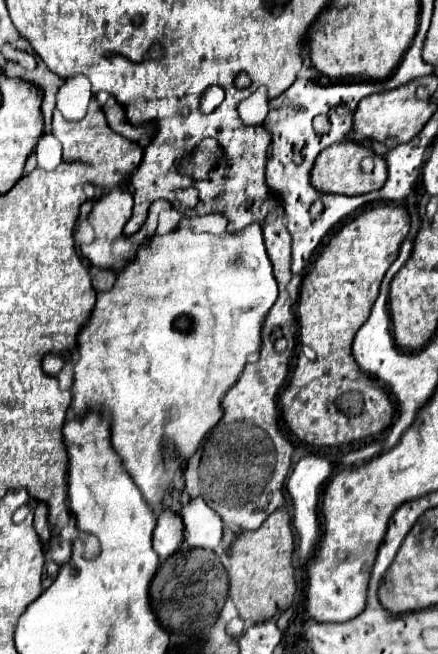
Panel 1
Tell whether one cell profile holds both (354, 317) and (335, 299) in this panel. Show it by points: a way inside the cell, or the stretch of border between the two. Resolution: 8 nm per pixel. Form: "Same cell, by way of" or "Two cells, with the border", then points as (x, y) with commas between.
Same cell, by way of (342, 310)

